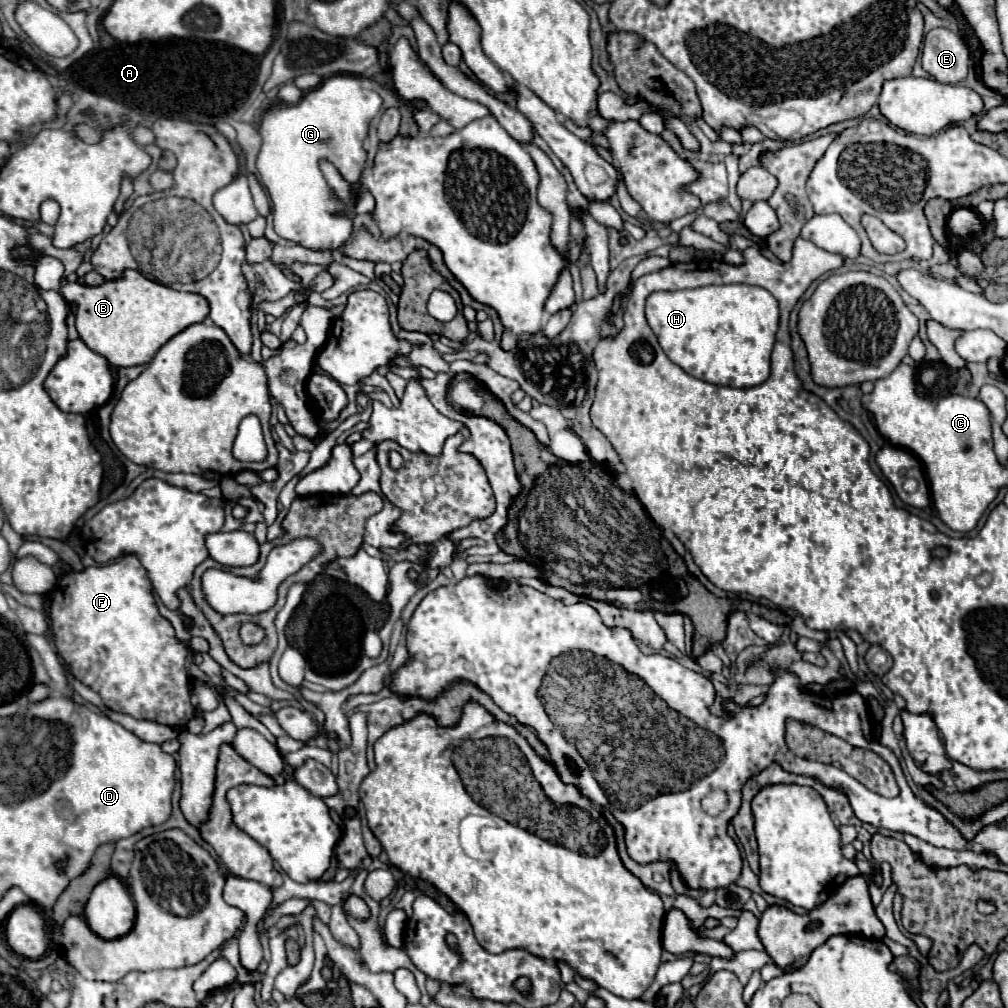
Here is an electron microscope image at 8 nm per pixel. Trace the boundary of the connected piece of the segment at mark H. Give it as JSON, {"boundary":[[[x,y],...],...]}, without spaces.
{"boundary":[[[730,284],[702,286],[678,292],[652,292],[646,300],[646,320],[652,332],[658,336],[658,342],[666,356],[698,380],[718,386],[752,388],[770,376],[770,354],[778,330],[778,302],[768,290],[760,286]]]}

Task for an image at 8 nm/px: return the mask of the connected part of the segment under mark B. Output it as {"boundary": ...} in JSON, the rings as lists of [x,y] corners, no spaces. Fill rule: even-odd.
{"boundary":[[[128,270],[124,278],[94,288],[76,282],[62,284],[60,294],[76,306],[76,328],[86,346],[116,368],[148,364],[172,336],[202,322],[210,310],[202,296],[172,290],[136,270]]]}

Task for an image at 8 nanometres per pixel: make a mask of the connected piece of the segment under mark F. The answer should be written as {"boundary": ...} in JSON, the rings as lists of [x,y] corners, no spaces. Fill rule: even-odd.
{"boundary":[[[124,556],[114,564],[90,566],[84,572],[70,572],[58,580],[50,602],[50,620],[56,640],[56,650],[70,666],[70,672],[84,686],[94,690],[102,702],[116,712],[136,720],[154,720],[172,728],[184,728],[196,716],[190,704],[190,680],[186,668],[188,648],[174,636],[168,620],[158,614],[152,598],[152,584],[136,556]],[[178,698],[188,698],[188,708],[178,710]]]}

